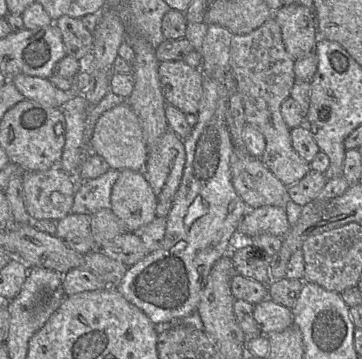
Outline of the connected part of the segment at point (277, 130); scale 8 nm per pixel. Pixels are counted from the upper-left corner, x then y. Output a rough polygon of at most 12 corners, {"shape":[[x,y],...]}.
{"shape":[[272,16],[233,35],[231,73],[261,162],[287,187],[311,166],[281,114],[295,60]]}

